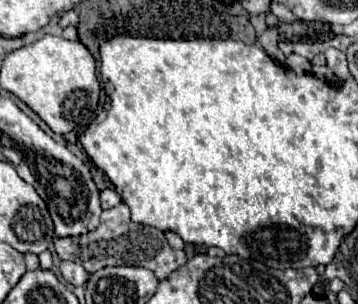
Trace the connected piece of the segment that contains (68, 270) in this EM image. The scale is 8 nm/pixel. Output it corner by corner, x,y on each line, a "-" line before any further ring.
61,262
61,274
73,286
85,286
85,282
89,280
89,274
77,262

